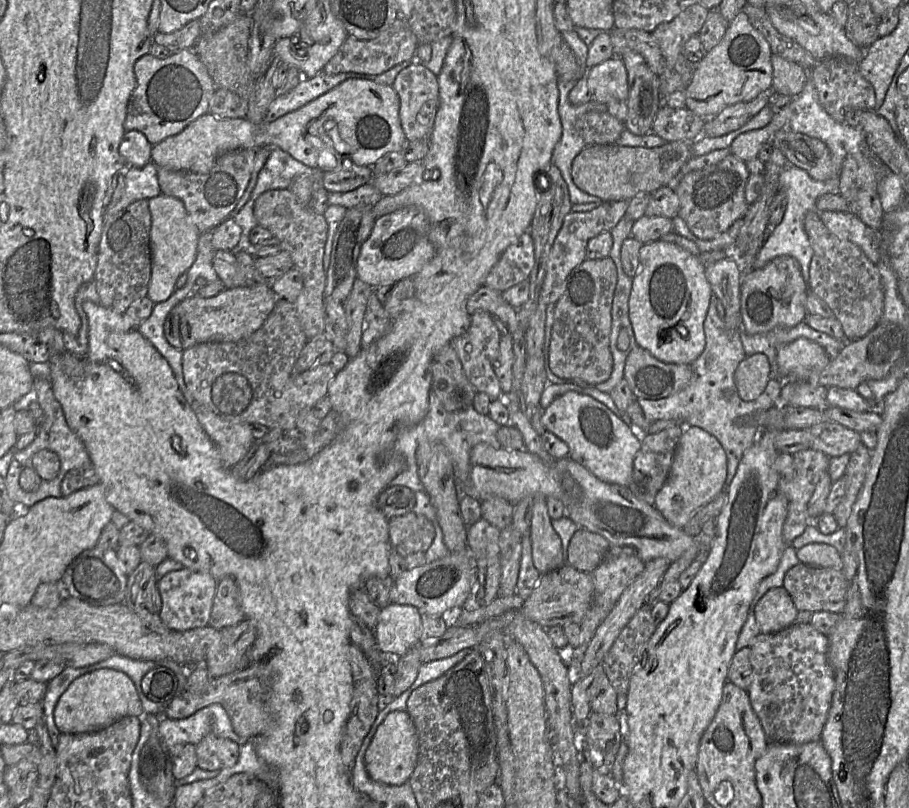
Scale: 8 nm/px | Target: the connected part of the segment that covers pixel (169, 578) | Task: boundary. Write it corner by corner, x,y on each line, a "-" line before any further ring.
188,568
171,571
159,578
157,589
162,598
159,616
171,630
186,631
209,625
217,581
209,574
196,572

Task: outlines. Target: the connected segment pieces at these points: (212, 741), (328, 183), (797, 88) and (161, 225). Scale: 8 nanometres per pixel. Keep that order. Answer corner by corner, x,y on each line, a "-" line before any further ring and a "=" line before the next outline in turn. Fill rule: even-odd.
208,734
196,744
197,767
203,770
229,768
238,761
239,755
239,744
213,734
=
342,166
339,170
323,172
322,186
328,192
348,192
370,183
372,177
372,170
368,166
=
772,53
773,83
777,94
796,96
804,88
810,75
800,65
=
161,193
148,202
151,213
152,270
147,296
156,304
166,301
174,293
177,279
194,263
201,233
191,221
181,200

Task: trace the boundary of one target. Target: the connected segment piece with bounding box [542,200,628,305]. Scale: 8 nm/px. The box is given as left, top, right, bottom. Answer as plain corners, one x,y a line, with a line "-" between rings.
604,201
595,209
587,212
570,211
564,218
563,224
550,250
546,274
542,286
542,299
546,305
555,304
562,296
566,281
573,269
586,259
588,241
605,231
610,231
625,216
628,201

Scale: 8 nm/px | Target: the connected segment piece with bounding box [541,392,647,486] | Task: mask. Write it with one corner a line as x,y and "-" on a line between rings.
567,392
556,398
541,417
546,429
564,441
569,448
569,457
585,467
590,473
603,482
628,486
633,475
634,459
641,448
641,442
647,433
639,433
634,426
625,423
603,403
591,396
577,392

